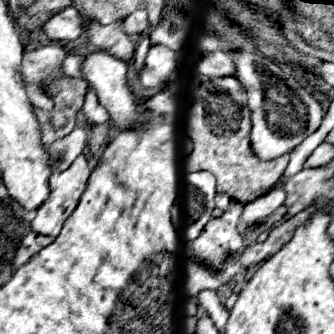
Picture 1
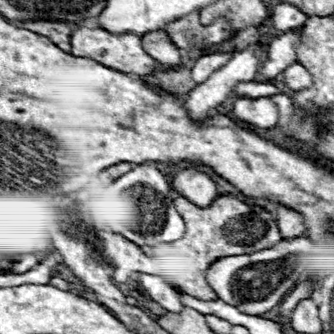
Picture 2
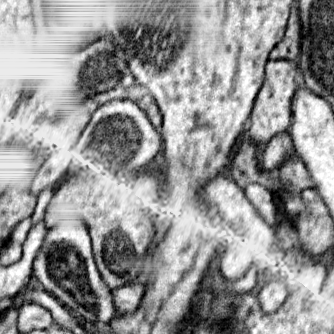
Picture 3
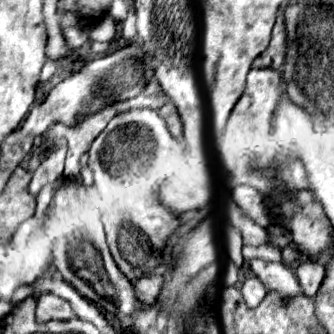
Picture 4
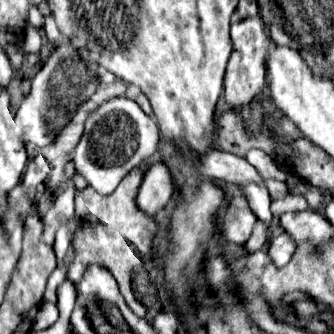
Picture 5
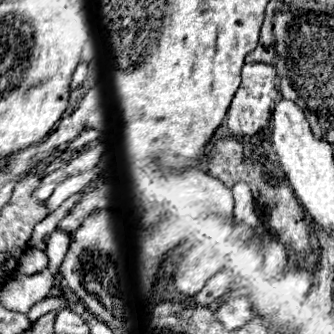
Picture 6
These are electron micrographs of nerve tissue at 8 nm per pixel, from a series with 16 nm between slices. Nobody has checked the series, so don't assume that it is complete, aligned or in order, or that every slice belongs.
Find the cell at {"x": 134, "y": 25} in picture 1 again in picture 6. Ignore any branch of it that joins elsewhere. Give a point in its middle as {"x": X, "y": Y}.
{"x": 233, "y": 314}

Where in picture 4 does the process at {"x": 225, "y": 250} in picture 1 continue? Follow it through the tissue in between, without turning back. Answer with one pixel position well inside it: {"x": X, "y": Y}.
{"x": 79, "y": 138}

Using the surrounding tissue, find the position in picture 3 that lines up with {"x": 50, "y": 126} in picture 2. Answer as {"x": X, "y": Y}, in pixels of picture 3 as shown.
{"x": 193, "y": 44}

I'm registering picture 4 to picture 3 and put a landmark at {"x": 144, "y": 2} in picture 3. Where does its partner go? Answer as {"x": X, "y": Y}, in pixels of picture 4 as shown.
{"x": 171, "y": 8}

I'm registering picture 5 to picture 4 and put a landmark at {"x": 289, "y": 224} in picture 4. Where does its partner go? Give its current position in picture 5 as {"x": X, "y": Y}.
{"x": 303, "y": 171}

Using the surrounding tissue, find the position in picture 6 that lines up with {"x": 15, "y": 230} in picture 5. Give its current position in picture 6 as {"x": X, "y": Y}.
{"x": 9, "y": 183}

